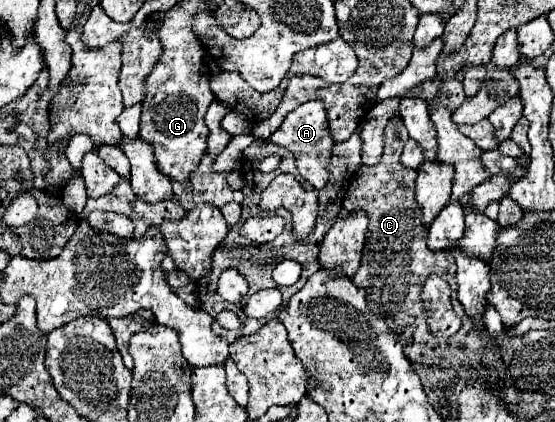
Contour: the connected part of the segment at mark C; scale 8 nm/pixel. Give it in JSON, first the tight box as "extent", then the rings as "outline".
{"extent":[343,115,485,369],"outline":[[[393,115],[385,127],[385,151],[381,161],[373,167],[359,165],[355,181],[343,199],[345,209],[349,211],[363,209],[369,215],[365,249],[363,249],[359,271],[353,277],[353,283],[367,291],[367,303],[371,311],[389,319],[391,329],[399,333],[407,359],[425,365],[435,365],[435,367],[441,365],[443,369],[459,369],[461,365],[485,363],[483,333],[477,327],[475,331],[459,329],[455,335],[447,339],[437,339],[427,329],[427,311],[421,301],[423,283],[431,275],[449,281],[453,289],[451,303],[459,303],[455,297],[455,259],[447,249],[431,251],[427,247],[429,229],[423,225],[423,209],[415,201],[415,187],[413,187],[417,171],[407,169],[401,163],[403,145],[407,139],[409,135],[401,117]]]}

